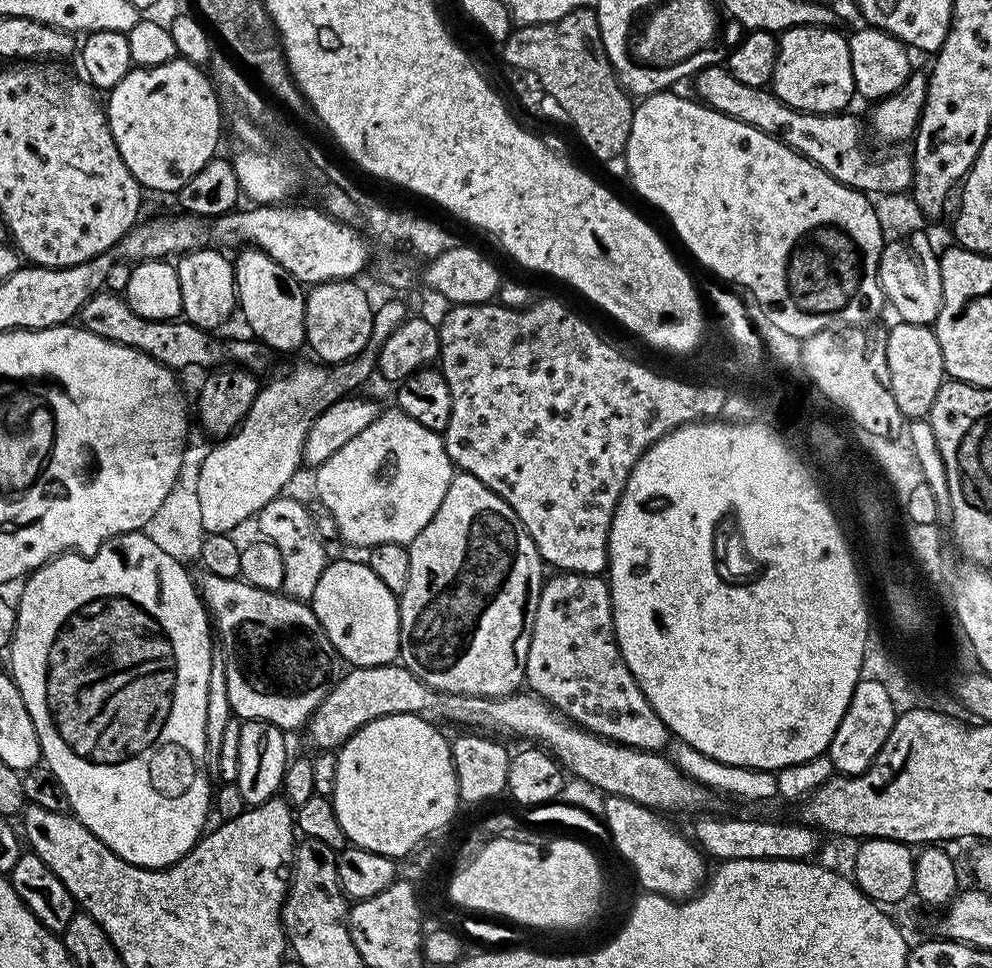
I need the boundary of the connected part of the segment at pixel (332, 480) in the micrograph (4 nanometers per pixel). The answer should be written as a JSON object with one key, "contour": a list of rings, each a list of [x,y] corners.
{"contour":[[[381,411],[380,417],[370,422],[358,438],[350,438],[338,454],[333,454],[314,472],[319,503],[330,510],[340,537],[348,546],[369,549],[373,544],[411,544],[422,526],[438,514],[438,506],[442,506],[442,498],[446,498],[446,490],[450,490],[454,465],[446,454],[443,435],[426,430],[426,426],[414,422],[414,418],[404,412],[391,411]]]}

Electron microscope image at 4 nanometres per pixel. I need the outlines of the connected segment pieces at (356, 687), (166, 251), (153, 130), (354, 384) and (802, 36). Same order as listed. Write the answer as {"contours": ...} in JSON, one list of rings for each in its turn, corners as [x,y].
{"contours":[[[[399,662],[386,665],[378,665],[373,668],[349,667],[348,673],[337,679],[329,687],[324,701],[314,710],[314,714],[309,718],[306,725],[306,733],[317,745],[320,750],[336,750],[341,744],[351,738],[362,726],[374,722],[383,716],[393,716],[394,714],[432,714],[444,704],[444,714],[450,719],[460,724],[468,724],[469,729],[484,730],[486,726],[501,728],[504,732],[513,732],[516,736],[529,736],[529,741],[543,746],[569,773],[573,772],[580,780],[585,780],[588,784],[593,784],[596,788],[601,788],[602,793],[609,796],[621,796],[630,799],[632,802],[640,803],[644,807],[655,809],[661,814],[668,812],[692,812],[688,814],[708,814],[718,800],[717,793],[713,792],[707,784],[700,784],[692,777],[687,776],[680,768],[676,767],[671,759],[668,760],[660,752],[647,752],[641,748],[631,748],[625,744],[616,744],[613,740],[603,740],[592,732],[568,720],[562,713],[551,708],[545,700],[540,699],[535,694],[520,690],[511,696],[471,696],[470,694],[447,694],[445,696],[436,692],[426,682],[422,682],[410,670]]],[[[283,203],[256,204],[249,212],[233,210],[224,216],[164,216],[161,220],[137,223],[126,233],[114,252],[121,261],[176,258],[195,248],[215,246],[220,250],[255,246],[274,258],[282,270],[305,286],[325,284],[327,280],[352,280],[368,264],[368,244],[353,225],[343,223],[316,208],[284,208]]],[[[183,58],[149,68],[136,66],[107,93],[106,115],[110,134],[118,146],[118,154],[122,154],[122,162],[126,162],[141,189],[175,194],[217,155],[216,147],[220,144],[220,100],[216,97],[217,85],[204,71],[201,65]]],[[[377,311],[373,317],[373,328],[368,344],[354,359],[331,366],[316,362],[311,362],[312,364],[302,362],[290,372],[268,384],[266,382],[261,387],[240,427],[230,436],[215,443],[218,445],[212,446],[203,460],[198,474],[197,495],[201,509],[201,526],[207,535],[233,533],[234,528],[250,517],[253,519],[266,504],[285,491],[283,489],[286,484],[302,466],[304,444],[308,437],[309,426],[313,424],[318,414],[327,410],[334,402],[360,389],[358,387],[368,381],[372,374],[375,375],[379,367],[381,346],[405,318],[405,313]]],[[[798,26],[779,33],[776,41],[776,61],[770,91],[786,106],[797,108],[800,112],[818,112],[821,114],[840,114],[856,96],[854,70],[850,70],[850,46],[845,33],[835,32],[832,26]]]]}

